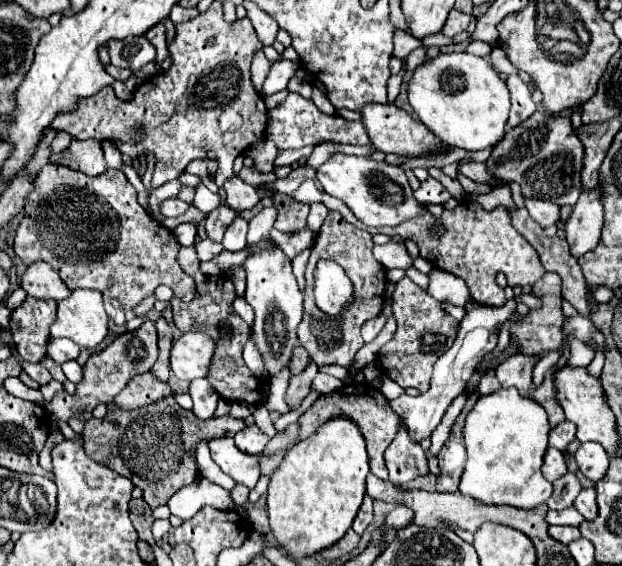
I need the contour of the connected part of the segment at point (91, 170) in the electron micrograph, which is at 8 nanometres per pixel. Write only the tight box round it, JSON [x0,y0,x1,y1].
[50,138,108,176]

